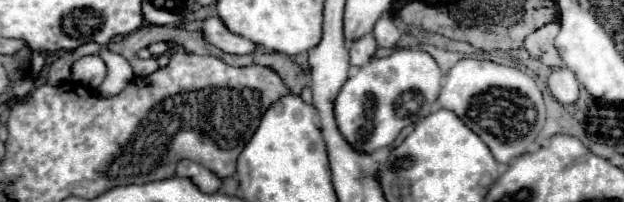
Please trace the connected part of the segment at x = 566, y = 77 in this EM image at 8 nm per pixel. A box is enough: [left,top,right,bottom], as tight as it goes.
[548,69,580,103]

